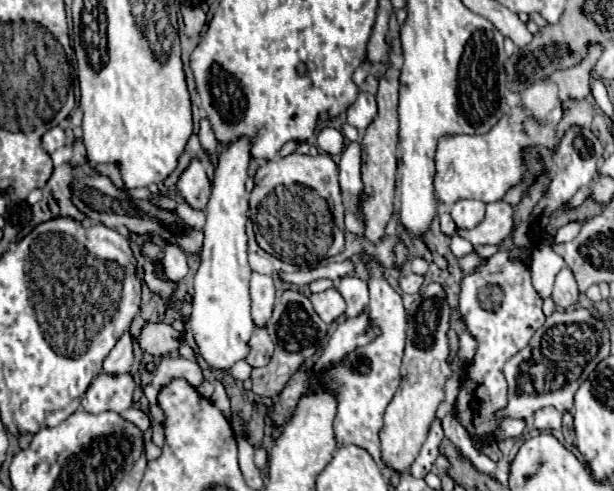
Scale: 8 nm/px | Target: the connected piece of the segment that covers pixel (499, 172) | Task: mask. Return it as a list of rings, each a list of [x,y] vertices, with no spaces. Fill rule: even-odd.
[[[558,105],[546,123],[528,121],[520,125],[510,125],[506,119],[500,119],[488,133],[484,135],[456,135],[456,137],[440,137],[436,149],[436,177],[434,189],[440,203],[454,205],[458,199],[480,199],[484,203],[492,203],[504,197],[504,193],[522,179],[524,163],[520,153],[528,145],[544,145],[554,147],[560,139],[554,129],[560,121],[562,107]]]

